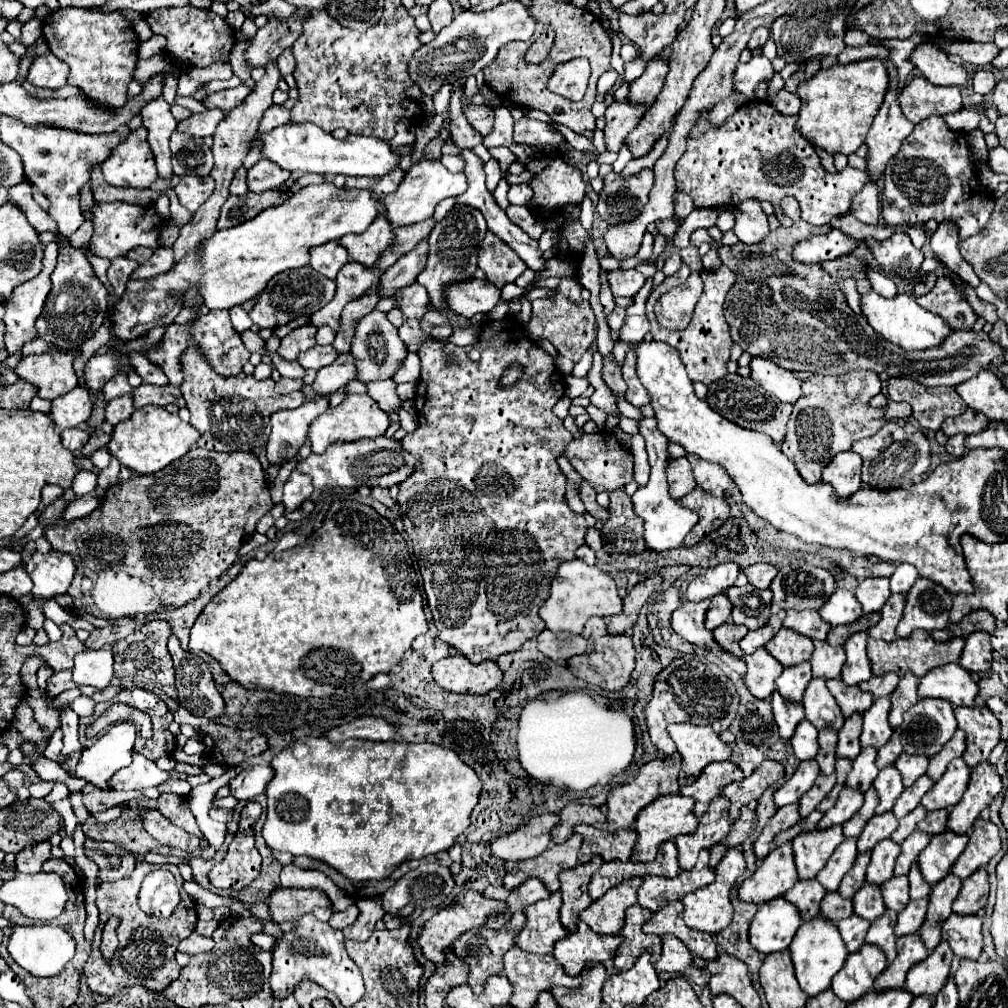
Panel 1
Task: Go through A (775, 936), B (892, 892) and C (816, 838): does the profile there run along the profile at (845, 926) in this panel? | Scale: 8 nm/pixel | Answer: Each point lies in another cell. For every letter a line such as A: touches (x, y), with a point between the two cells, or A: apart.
A: apart
B: apart
C: apart

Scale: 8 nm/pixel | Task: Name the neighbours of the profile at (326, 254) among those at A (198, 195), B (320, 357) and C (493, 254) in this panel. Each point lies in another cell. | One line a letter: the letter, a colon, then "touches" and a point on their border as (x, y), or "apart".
A: apart
B: apart
C: apart

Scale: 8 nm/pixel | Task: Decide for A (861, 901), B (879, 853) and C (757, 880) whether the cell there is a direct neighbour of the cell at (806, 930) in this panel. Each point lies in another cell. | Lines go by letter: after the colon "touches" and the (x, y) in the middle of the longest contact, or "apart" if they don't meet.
A: apart
B: apart
C: apart

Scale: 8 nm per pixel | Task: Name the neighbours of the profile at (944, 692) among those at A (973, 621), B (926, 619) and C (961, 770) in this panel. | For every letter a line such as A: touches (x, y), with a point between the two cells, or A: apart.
A: apart
B: apart
C: apart

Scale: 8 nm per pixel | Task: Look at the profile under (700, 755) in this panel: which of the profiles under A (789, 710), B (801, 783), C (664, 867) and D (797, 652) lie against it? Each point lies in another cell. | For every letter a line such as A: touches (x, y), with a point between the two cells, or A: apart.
A: apart
B: apart
C: apart
D: apart

